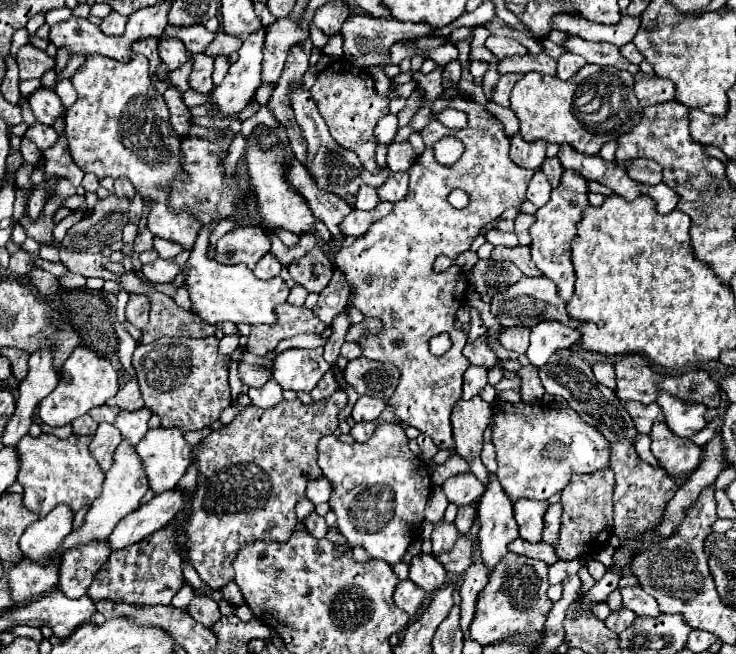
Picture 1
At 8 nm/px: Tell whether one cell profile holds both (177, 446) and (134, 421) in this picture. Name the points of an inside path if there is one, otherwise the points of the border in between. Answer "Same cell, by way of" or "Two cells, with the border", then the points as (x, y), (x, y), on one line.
Two cells, with the border (135, 445), (138, 444), (138, 442), (140, 442), (142, 438), (144, 438), (146, 432), (148, 432), (149, 429)

